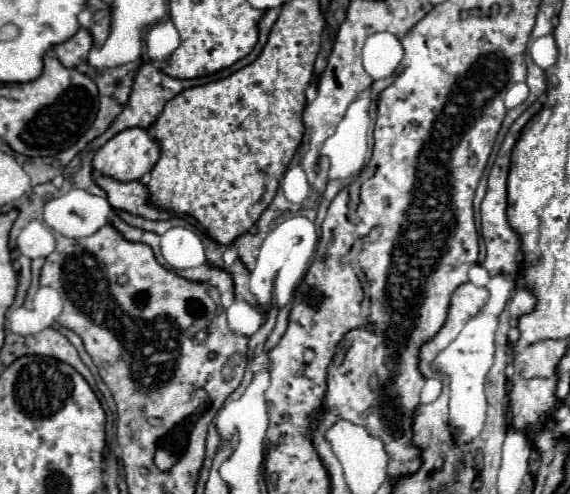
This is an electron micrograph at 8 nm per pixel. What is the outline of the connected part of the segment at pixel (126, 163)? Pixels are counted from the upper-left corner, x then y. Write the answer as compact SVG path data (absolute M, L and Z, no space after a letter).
M127 128L95 152L93 168L121 182L139 180L161 156L157 140L145 128Z

